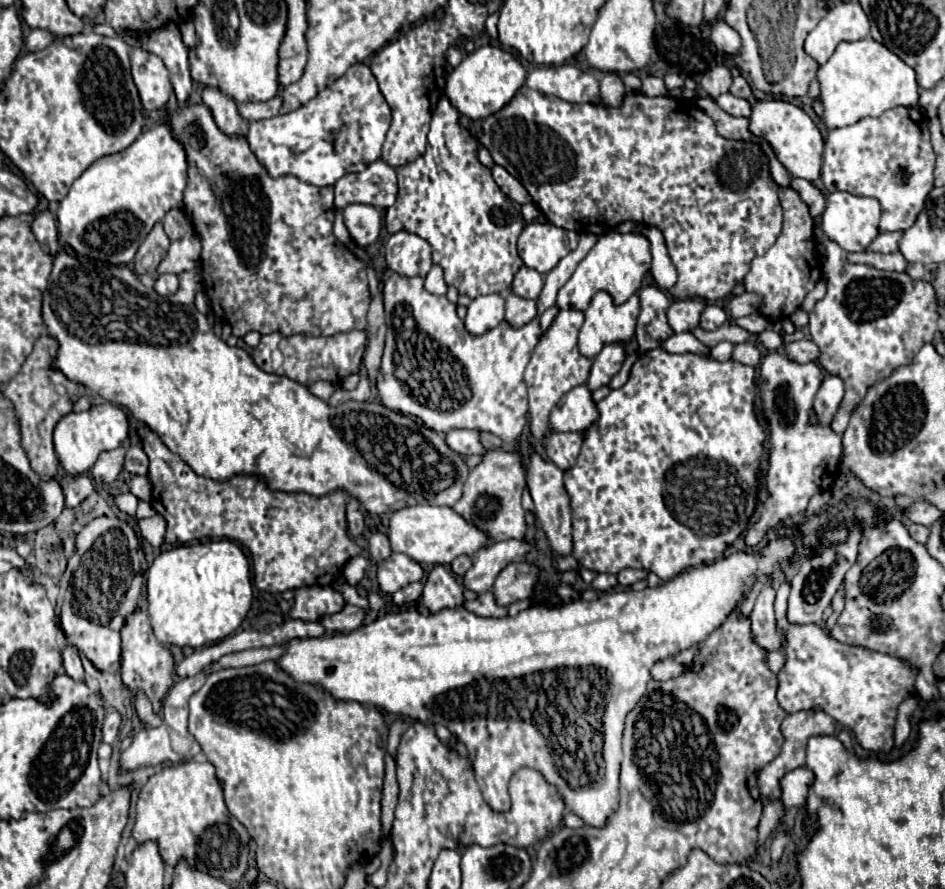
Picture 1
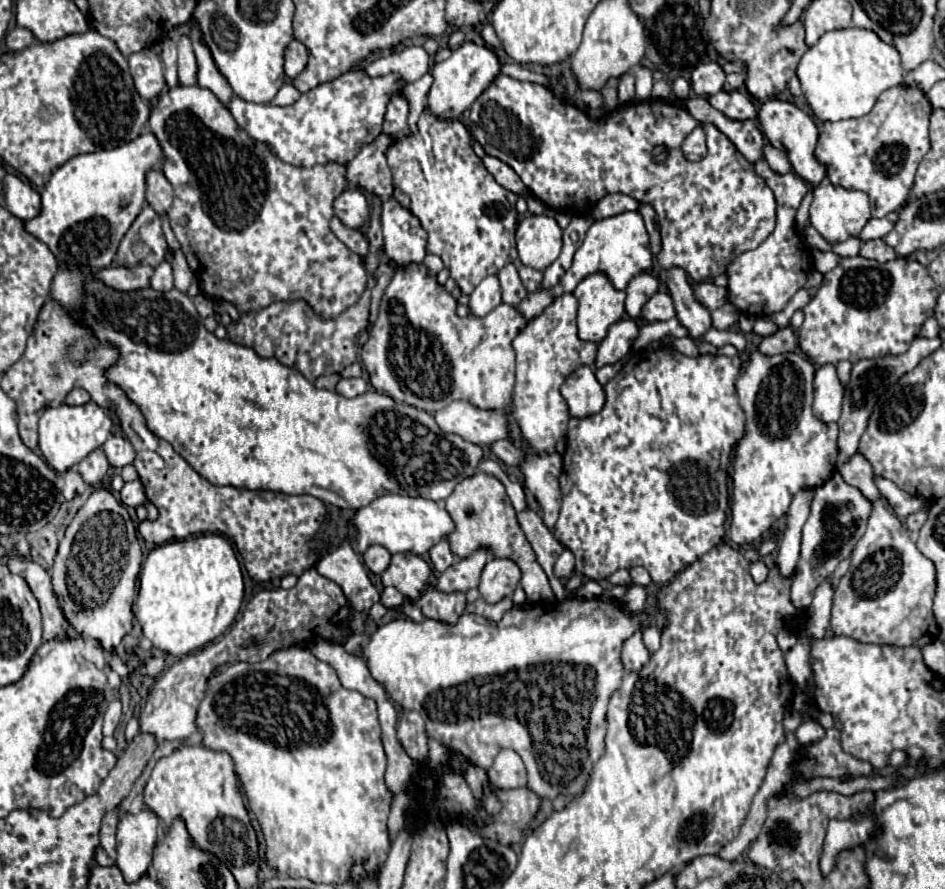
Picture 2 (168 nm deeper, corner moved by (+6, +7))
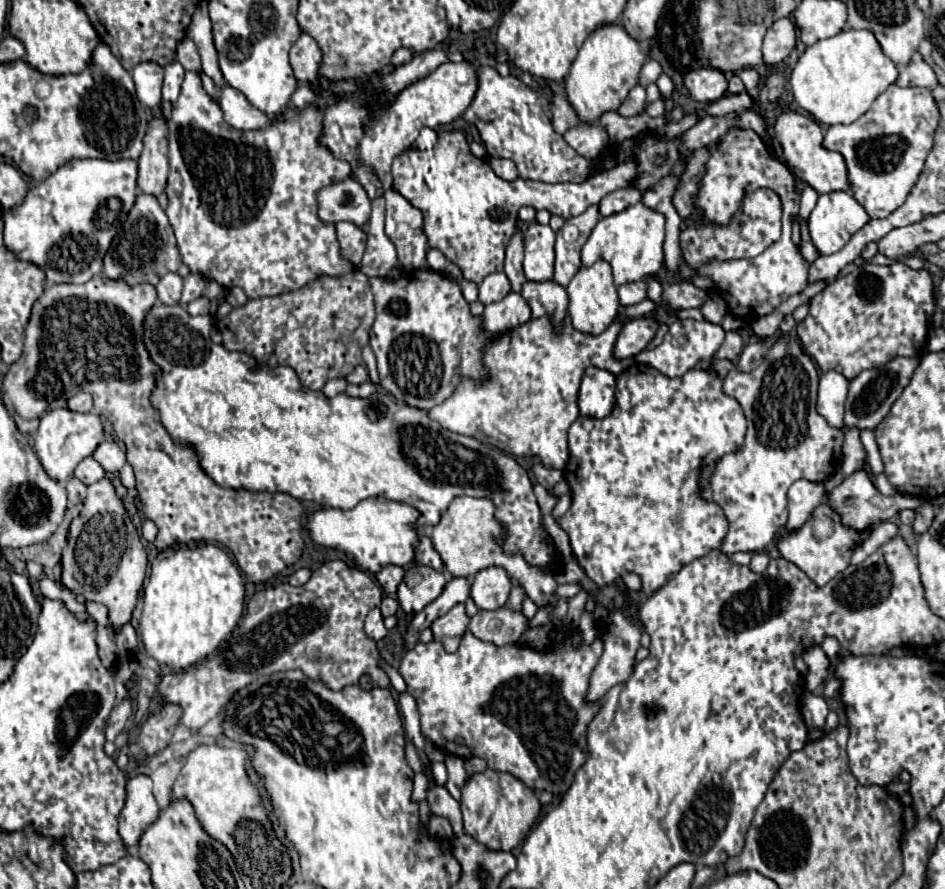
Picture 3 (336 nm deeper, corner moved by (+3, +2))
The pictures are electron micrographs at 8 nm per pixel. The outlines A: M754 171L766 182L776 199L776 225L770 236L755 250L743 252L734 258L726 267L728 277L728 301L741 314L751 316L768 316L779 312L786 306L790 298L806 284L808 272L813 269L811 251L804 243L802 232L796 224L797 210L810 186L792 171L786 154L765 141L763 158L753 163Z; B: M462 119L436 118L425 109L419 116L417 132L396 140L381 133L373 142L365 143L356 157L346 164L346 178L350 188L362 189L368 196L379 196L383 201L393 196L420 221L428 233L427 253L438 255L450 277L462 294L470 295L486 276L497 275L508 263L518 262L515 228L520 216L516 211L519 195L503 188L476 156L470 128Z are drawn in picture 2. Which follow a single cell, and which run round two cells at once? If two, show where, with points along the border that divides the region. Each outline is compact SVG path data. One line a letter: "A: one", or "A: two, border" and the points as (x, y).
A: two, border (763, 156), (765, 162), (775, 172), (786, 173), (791, 171)
B: two, border (396, 140), (387, 148), (385, 154), (392, 179), (393, 195)

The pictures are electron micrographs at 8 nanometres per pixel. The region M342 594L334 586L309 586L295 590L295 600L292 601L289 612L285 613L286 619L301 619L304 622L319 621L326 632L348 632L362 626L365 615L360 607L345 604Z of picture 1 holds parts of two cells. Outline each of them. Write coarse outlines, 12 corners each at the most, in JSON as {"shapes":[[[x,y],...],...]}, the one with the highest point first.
{"shapes":[[[334,586],[300,587],[285,617],[319,621],[345,607]],[[345,604],[319,623],[326,632],[348,632],[362,626],[360,607]]]}

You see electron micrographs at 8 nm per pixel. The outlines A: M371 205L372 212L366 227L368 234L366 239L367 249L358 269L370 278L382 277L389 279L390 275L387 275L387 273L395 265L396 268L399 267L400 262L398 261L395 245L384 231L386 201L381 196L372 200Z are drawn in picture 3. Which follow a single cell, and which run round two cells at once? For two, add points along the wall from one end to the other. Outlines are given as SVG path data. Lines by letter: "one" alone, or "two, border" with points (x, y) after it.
A: one

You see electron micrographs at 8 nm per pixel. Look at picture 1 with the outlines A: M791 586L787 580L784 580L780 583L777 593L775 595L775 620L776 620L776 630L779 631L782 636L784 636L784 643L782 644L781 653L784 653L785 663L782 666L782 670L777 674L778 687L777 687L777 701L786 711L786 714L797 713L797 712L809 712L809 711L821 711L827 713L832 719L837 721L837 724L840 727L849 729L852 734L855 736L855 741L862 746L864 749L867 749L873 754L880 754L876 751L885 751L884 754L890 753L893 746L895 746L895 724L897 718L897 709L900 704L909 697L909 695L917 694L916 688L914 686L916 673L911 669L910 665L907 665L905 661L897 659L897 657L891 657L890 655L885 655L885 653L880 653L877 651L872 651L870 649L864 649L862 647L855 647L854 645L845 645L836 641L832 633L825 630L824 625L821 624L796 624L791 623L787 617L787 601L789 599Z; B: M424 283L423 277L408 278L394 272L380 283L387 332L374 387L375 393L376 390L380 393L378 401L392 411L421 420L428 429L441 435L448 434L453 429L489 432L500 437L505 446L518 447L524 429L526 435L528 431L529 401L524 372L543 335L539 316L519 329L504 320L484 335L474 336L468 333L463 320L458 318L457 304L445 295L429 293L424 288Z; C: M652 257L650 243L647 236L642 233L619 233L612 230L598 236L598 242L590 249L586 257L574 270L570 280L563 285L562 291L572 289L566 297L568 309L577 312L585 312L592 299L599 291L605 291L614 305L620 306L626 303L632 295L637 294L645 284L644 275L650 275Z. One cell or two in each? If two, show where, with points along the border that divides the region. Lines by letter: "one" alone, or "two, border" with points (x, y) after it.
A: one
B: one
C: one

